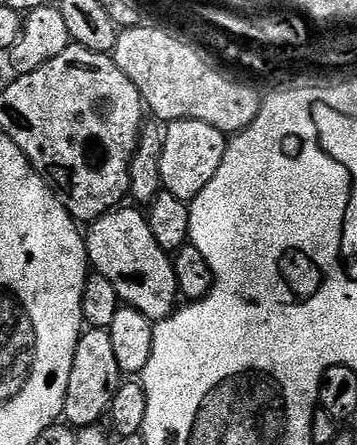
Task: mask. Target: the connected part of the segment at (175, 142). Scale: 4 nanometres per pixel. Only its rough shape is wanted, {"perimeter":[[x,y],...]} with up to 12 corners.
{"perimeter":[[209,122],[163,132],[162,191],[192,201],[213,182],[229,140]]}

